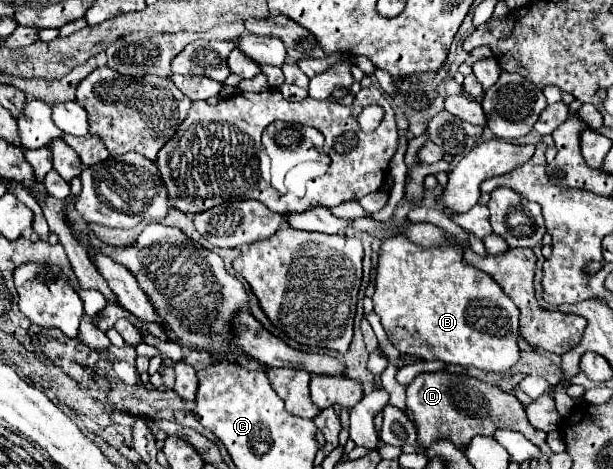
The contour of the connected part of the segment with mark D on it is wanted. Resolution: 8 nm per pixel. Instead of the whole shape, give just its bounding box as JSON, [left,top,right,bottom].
[407,371,545,451]

